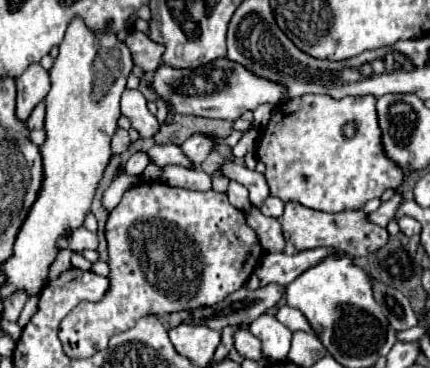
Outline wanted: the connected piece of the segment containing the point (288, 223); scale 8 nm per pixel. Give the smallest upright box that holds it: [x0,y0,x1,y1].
[280,202,390,258]

